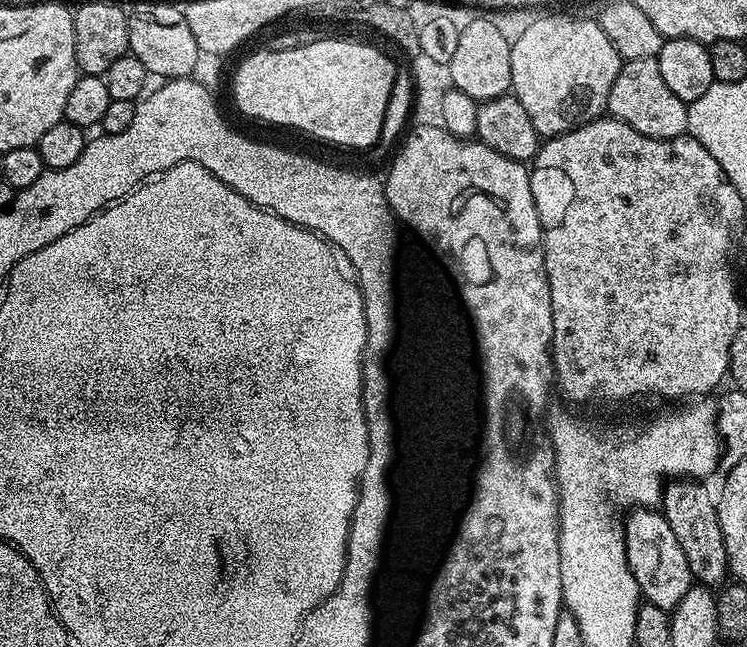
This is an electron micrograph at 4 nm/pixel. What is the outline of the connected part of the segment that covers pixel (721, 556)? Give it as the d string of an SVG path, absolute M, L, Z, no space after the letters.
M688 478L669 481L661 493L660 512L686 556L693 579L704 586L716 586L724 576L727 577L728 555L717 521L715 497L702 484L705 483Z

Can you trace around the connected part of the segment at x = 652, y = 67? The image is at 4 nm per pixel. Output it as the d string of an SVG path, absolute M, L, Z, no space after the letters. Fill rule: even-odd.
M655 56L621 63L618 78L614 78L614 86L610 86L606 112L611 119L620 120L638 134L654 140L672 140L688 132L688 105L666 86Z

